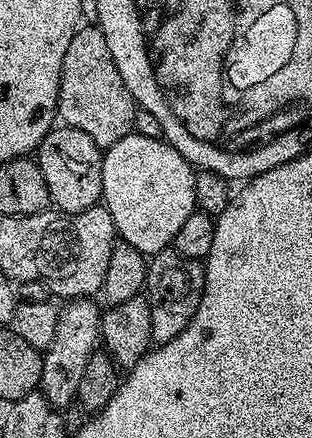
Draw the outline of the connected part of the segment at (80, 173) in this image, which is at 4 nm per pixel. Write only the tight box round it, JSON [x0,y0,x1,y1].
[36,126,103,214]

